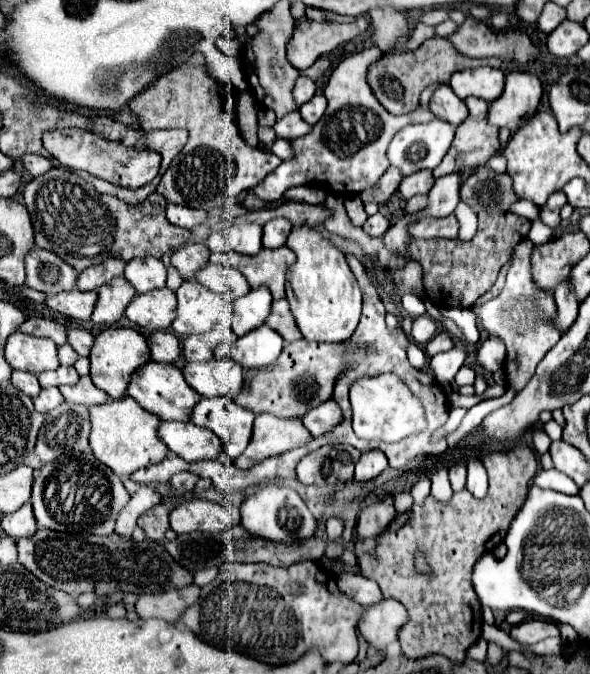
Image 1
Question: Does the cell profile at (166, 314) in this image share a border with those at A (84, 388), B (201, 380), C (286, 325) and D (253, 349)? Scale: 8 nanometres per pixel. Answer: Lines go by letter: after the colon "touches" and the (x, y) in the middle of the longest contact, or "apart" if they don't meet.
A: apart
B: apart
C: apart
D: apart

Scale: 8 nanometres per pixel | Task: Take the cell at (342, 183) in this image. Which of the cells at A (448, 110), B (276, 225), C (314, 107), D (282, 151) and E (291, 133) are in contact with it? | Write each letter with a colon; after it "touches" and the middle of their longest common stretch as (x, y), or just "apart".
A: touches (431, 111)
B: apart
C: touches (324, 110)
D: touches (293, 153)
E: touches (302, 136)

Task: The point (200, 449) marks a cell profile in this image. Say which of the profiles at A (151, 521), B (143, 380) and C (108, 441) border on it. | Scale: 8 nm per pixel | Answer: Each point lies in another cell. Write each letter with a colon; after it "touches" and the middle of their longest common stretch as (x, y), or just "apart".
A: apart
B: touches (176, 420)
C: touches (161, 439)

